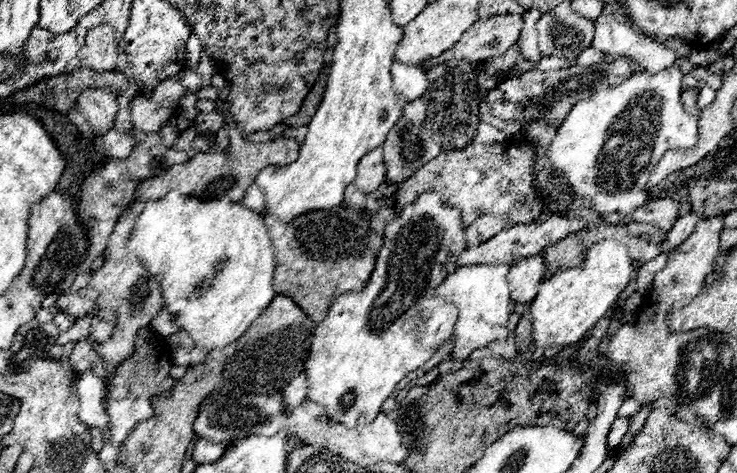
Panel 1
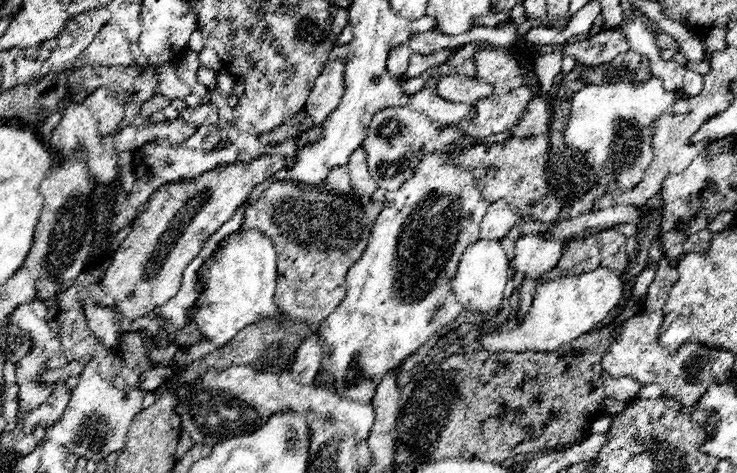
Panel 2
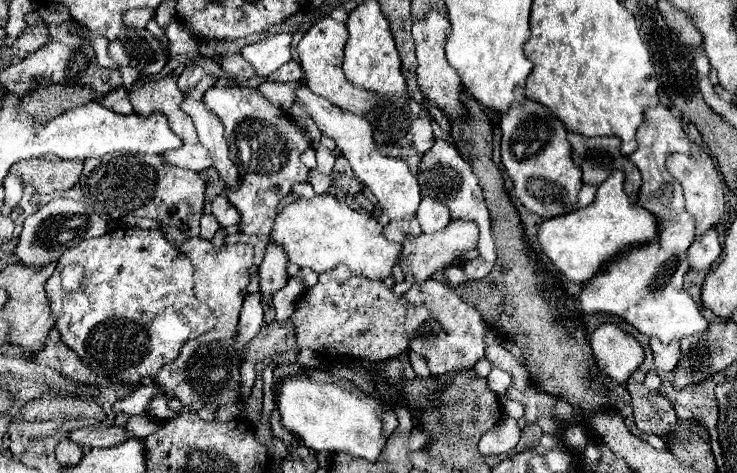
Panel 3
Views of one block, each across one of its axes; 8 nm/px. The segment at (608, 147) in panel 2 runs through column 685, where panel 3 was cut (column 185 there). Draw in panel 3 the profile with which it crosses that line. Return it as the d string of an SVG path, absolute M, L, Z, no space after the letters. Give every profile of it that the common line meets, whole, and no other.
M190 96L184 98L182 110L194 120L200 142L210 150L210 154L214 158L214 168L218 170L218 174L224 182L224 190L226 192L228 190L238 190L238 184L240 184L238 170L228 158L228 142L224 138L222 122L216 118L216 114L212 114L202 104L202 100L194 100Z

